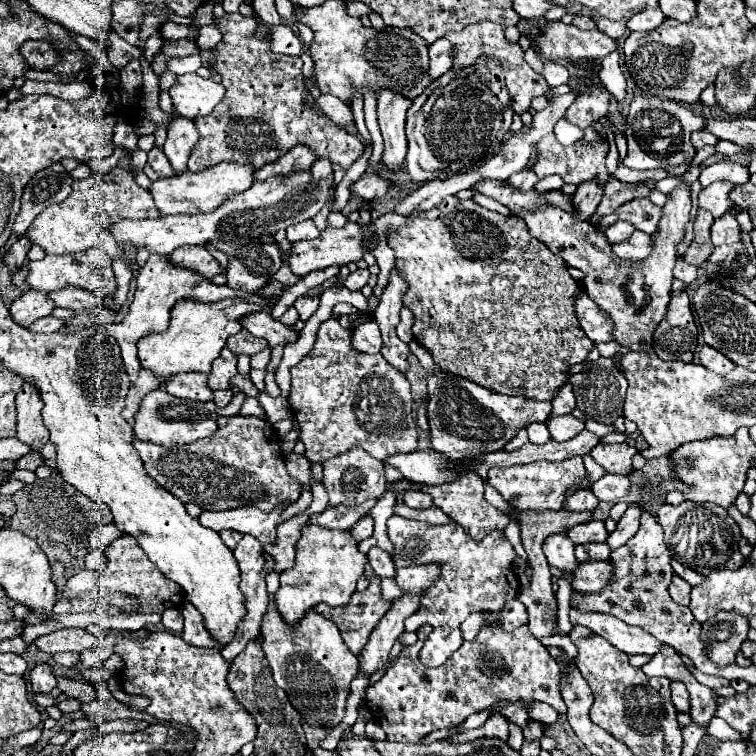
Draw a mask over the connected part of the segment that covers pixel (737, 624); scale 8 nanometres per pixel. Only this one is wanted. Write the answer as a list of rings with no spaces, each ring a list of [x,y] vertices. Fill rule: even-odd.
[[[720,611],[702,625],[700,639],[708,645],[708,659],[718,667],[728,667],[734,663],[740,645],[746,641],[746,633],[748,619],[736,615],[734,611]]]

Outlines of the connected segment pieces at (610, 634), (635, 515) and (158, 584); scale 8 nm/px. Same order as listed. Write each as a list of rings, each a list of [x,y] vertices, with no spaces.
[[[570,607],[570,623],[588,627],[590,631],[604,637],[626,655],[634,655],[634,653],[654,655],[662,645],[658,639],[652,639],[652,635],[648,635],[644,629],[632,627],[606,613],[582,611],[578,607]]]
[[[630,505],[630,507],[626,509],[626,513],[622,515],[622,519],[618,521],[614,533],[610,533],[610,537],[606,539],[608,547],[610,547],[612,551],[614,551],[616,547],[622,547],[630,537],[636,535],[638,527],[640,527],[640,509],[638,509],[636,505]]]
[[[122,535],[110,547],[106,549],[108,555],[108,567],[98,579],[98,591],[100,591],[100,605],[106,605],[104,593],[108,591],[124,591],[132,597],[138,599],[140,603],[140,613],[162,613],[168,607],[178,607],[182,601],[182,587],[178,583],[170,583],[160,569],[148,559],[144,549],[140,549],[138,541],[132,535]]]

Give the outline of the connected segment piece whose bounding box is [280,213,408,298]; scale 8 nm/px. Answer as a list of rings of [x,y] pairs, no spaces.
[[[386,213],[386,215],[380,215],[378,219],[366,223],[366,225],[360,225],[360,223],[346,223],[344,227],[336,229],[336,227],[326,227],[318,239],[312,239],[312,241],[296,241],[296,243],[290,243],[290,253],[288,257],[280,251],[280,257],[282,261],[290,265],[292,273],[294,275],[306,275],[314,269],[324,269],[324,267],[330,267],[330,265],[348,265],[350,261],[358,261],[362,259],[362,255],[368,251],[375,256],[377,264],[380,268],[380,273],[377,276],[377,286],[375,287],[375,295],[380,298],[384,287],[388,284],[390,276],[390,269],[394,267],[394,251],[392,247],[388,245],[388,233],[398,229],[398,227],[406,227],[408,225],[408,219],[402,217],[402,215],[396,215],[396,213]]]

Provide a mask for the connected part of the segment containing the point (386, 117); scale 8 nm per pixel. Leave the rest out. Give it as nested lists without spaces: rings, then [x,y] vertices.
[[[380,91],[378,93],[378,123],[384,137],[384,155],[382,163],[388,169],[402,169],[406,157],[406,135],[404,135],[404,121],[406,111],[412,105],[410,99],[396,95],[394,91]]]

